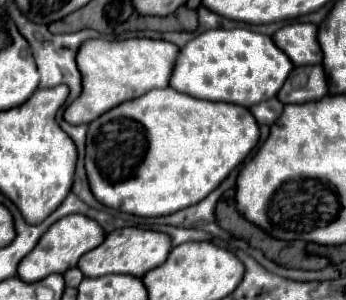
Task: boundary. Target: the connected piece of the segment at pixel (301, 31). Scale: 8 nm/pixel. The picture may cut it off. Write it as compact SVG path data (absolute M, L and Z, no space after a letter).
M292 23L274 33L274 43L282 49L292 65L318 65L322 63L322 51L316 39L316 25Z

